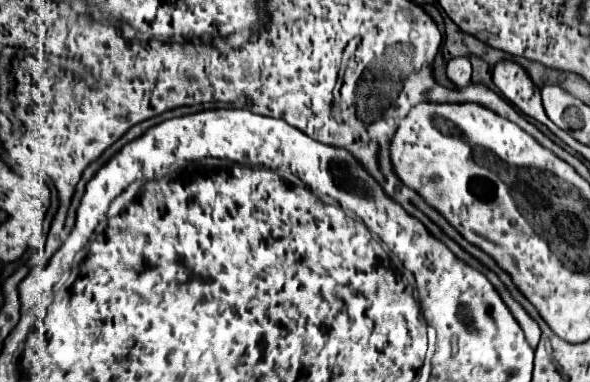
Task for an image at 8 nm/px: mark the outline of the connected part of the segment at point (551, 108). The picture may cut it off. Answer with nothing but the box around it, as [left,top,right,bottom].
[541,84,567,124]

